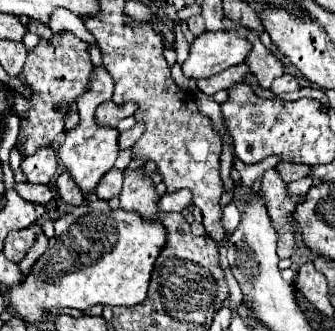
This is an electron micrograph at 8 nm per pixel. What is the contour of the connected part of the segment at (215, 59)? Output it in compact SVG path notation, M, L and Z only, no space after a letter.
M235 30L203 32L195 38L189 58L183 62L183 74L189 78L209 78L245 60L251 44Z

